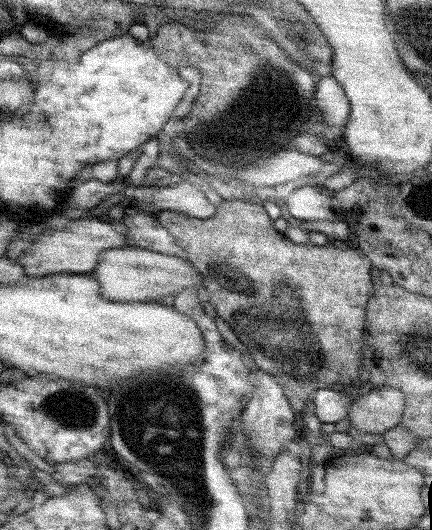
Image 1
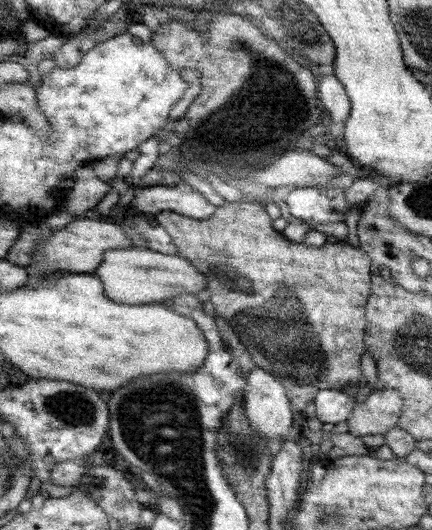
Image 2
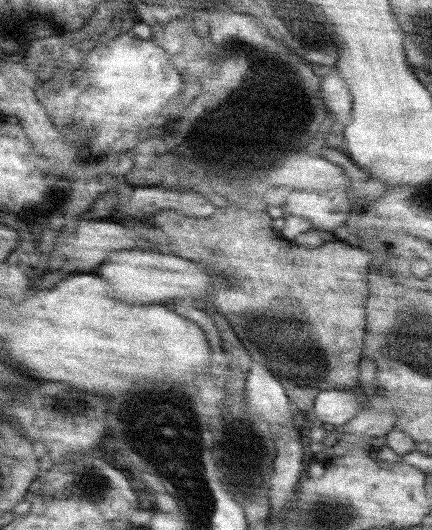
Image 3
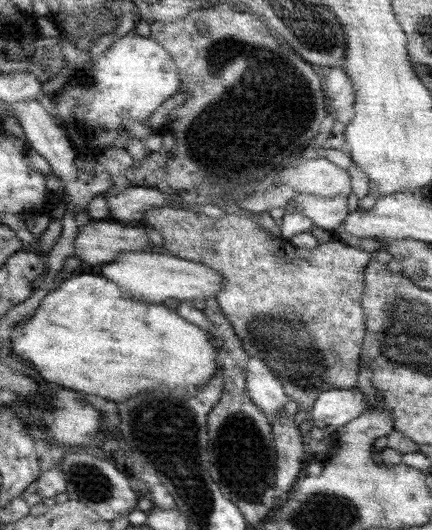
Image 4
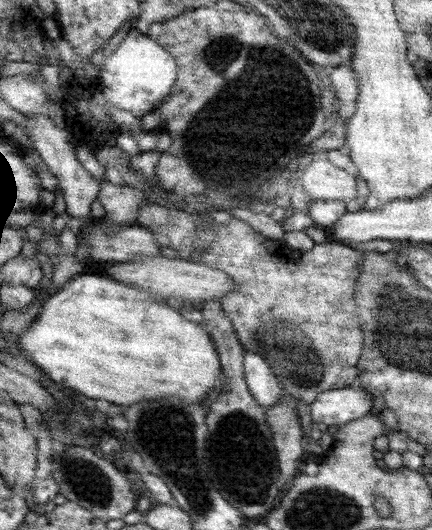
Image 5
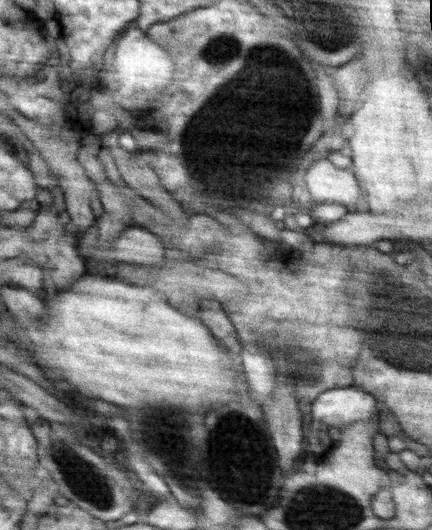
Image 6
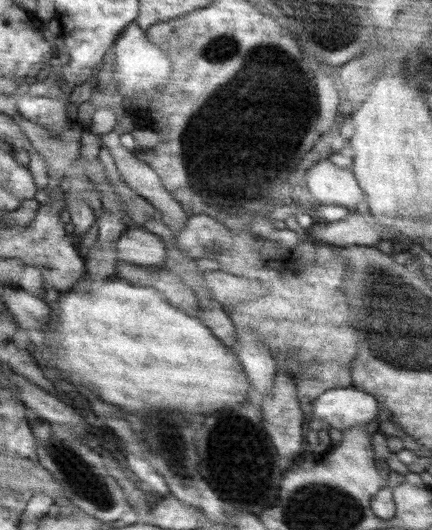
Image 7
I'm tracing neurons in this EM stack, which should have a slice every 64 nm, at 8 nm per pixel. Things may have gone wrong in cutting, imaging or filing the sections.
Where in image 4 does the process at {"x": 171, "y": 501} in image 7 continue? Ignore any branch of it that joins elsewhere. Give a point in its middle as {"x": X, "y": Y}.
{"x": 172, "y": 525}

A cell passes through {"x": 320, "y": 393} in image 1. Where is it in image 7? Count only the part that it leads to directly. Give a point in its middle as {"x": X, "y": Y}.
{"x": 346, "y": 410}

